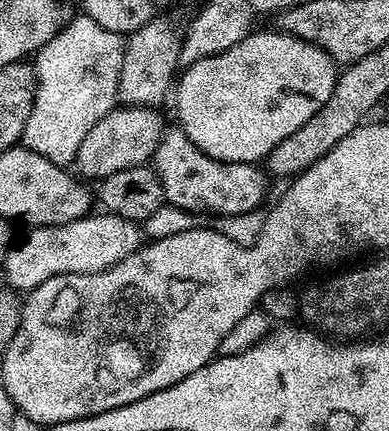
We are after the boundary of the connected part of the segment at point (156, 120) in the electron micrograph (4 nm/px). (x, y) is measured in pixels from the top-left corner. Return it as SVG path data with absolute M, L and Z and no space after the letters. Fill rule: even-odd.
M114 108L103 116L103 120L99 120L95 128L91 128L91 132L87 132L87 136L83 136L83 144L79 144L75 159L76 173L85 180L103 180L132 166L146 165L152 159L162 133L163 125L161 126L161 118L156 111Z

